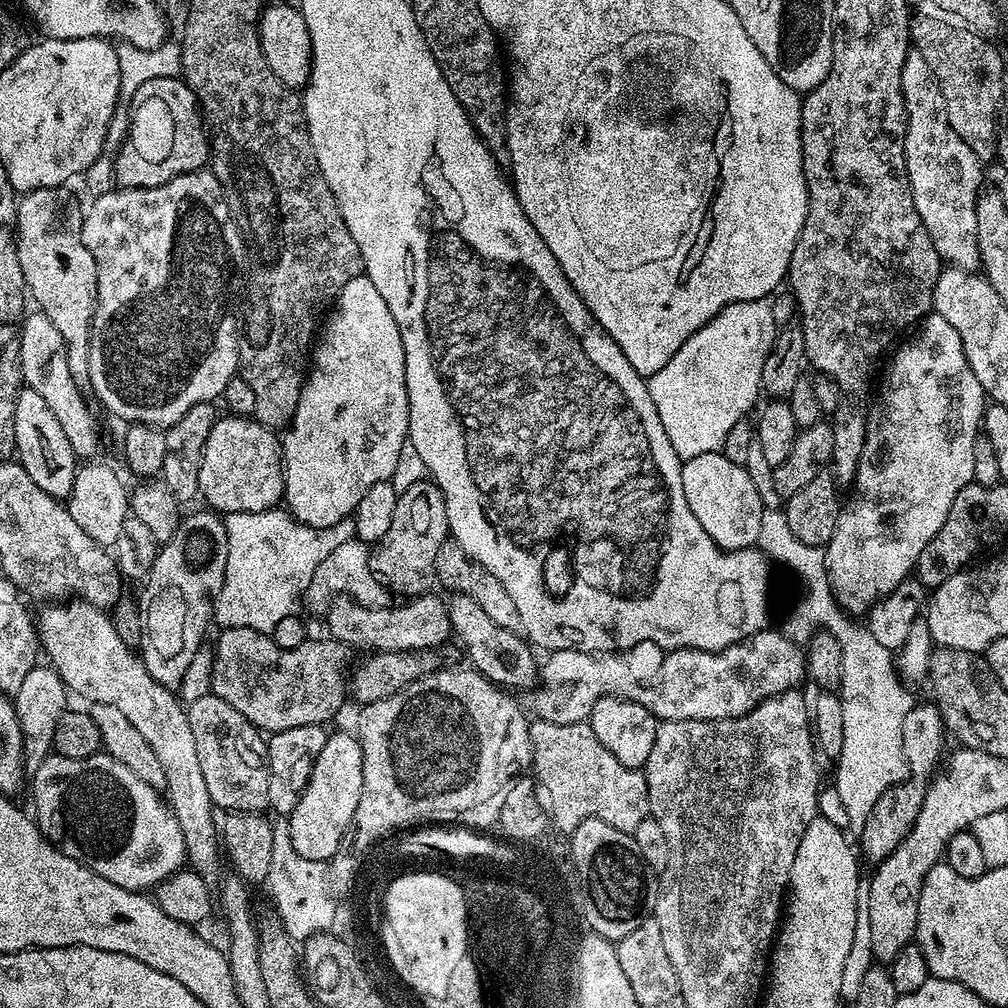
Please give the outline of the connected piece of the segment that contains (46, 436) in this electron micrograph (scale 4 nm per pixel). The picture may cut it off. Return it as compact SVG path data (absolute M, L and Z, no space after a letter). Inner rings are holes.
M24 386L17 395L17 404L14 406L14 438L16 439L15 455L19 464L46 490L46 494L57 498L67 498L72 493L78 457L72 453L70 442L66 439L66 433L62 430L58 418L50 406L46 406L42 394L38 390Z

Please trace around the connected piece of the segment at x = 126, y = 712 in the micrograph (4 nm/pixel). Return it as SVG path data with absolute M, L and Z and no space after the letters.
M75 598L67 602L52 602L41 608L44 609L40 612L40 618L38 614L38 644L43 655L44 652L48 655L47 663L56 669L65 689L73 697L81 696L82 699L88 700L89 705L115 706L133 724L139 739L152 751L153 758L160 763L160 768L164 771L164 784L168 787L166 803L178 818L178 824L182 826L182 838L186 842L184 855L191 871L198 873L209 886L215 885L216 875L218 875L217 880L221 875L222 840L218 835L218 820L212 817L214 805L210 793L206 791L202 766L198 766L198 750L194 747L194 734L190 731L185 705L181 703L173 689L164 688L158 682L154 682L154 678L150 678L144 661L135 651L127 649L122 639L118 638L112 619L105 609L95 608L85 600Z

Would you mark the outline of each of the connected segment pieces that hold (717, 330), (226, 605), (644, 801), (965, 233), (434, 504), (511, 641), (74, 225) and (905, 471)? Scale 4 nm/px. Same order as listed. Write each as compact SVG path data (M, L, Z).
M765 298L734 302L726 306L714 319L703 324L682 346L682 350L678 350L678 354L674 354L674 358L670 358L670 362L666 362L666 366L662 366L662 370L658 370L648 380L650 398L658 410L658 418L662 418L666 438L670 438L670 446L674 446L681 461L721 451L726 434L730 434L734 422L745 419L749 415L748 411L757 407L756 395L762 392L762 362L766 362L766 354L770 354L778 331L772 303L771 299Z
M282 508L262 512L230 512L223 517L223 522L227 536L226 572L213 612L213 621L223 629L254 629L256 632L271 634L282 619L295 616L301 611L306 587L323 559L335 547L356 538L355 522L351 517L334 526L310 527L293 521L291 513Z
M539 718L529 723L532 739L532 766L536 780L548 799L548 812L552 820L571 834L586 818L610 822L618 831L631 834L638 822L649 815L648 791L643 771L627 768L594 738L591 723L552 724Z
M914 50L909 51L902 66L902 98L908 115L904 161L914 206L941 261L954 268L976 272L981 267L976 197L982 191L980 183L984 180L984 172L980 169L982 162L974 150L954 134L954 126L950 126L950 118L946 118L942 90L930 66L926 66L926 58Z
M431 478L422 479L414 483L405 492L399 493L397 498L397 506L394 509L394 518L391 519L390 530L383 534L380 541L374 544L371 549L370 555L372 558L372 568L376 572L376 575L388 585L389 589L393 593L399 594L401 592L401 597L404 598L419 598L425 594L431 593L433 591L432 583L435 585L437 583L438 577L436 574L436 559L438 558L438 550L443 546L444 541L449 539L450 533L448 530L448 519L446 518L446 502L442 498L442 490L436 485L436 481Z
M461 592L449 595L449 597L446 603L452 636L460 639L459 647L462 652L462 647L464 647L464 652L468 655L467 663L476 671L481 672L489 682L505 690L528 687L531 689L538 680L538 659L536 660L535 654L531 652L533 649L529 641L520 632L511 632L498 626L498 622L493 622L482 611L482 606L474 602L474 598Z
M67 187L39 188L33 192L25 192L16 201L16 219L14 221L14 235L16 249L18 250L18 262L22 266L22 274L26 274L26 286L29 297L36 300L35 307L54 322L58 334L68 347L68 361L70 362L70 374L77 382L88 379L88 367L90 366L90 334L92 333L92 319L96 309L96 263L86 250L82 242L82 222L84 212L82 204L68 193Z
M929 312L920 321L918 331L913 340L891 353L892 365L884 376L880 397L875 397L868 409L862 458L858 458L856 479L850 488L852 497L847 497L841 507L834 538L826 546L832 597L852 618L863 617L883 596L913 575L916 559L942 530L958 490L973 483L974 442L981 435L986 407L984 391L966 362L958 332L942 314Z

